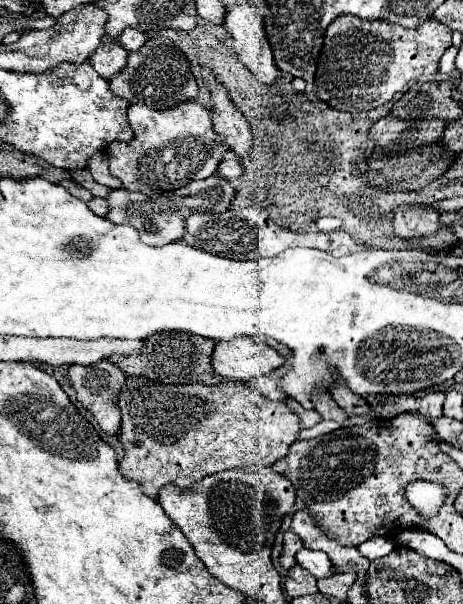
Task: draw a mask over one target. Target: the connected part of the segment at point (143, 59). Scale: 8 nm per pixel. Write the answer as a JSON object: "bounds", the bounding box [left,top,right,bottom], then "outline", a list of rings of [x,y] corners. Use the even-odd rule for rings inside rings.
{"bounds":[108,37,198,109],"outline":[[[150,37],[142,45],[142,49],[130,51],[126,67],[116,73],[108,83],[114,95],[126,99],[128,103],[150,105],[152,109],[168,109],[178,105],[180,101],[198,97],[198,85],[190,71],[188,59],[168,37]]]}

